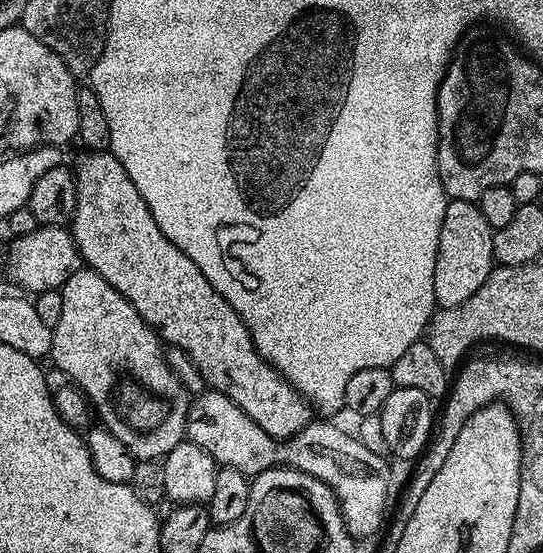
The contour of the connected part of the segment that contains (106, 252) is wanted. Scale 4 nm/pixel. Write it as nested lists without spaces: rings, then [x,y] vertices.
[[[86,151],[74,169],[76,179],[76,211],[68,228],[74,237],[78,253],[89,268],[95,269],[105,281],[112,283],[132,307],[148,323],[167,346],[179,349],[196,367],[203,382],[213,392],[228,395],[244,415],[248,415],[264,431],[279,439],[298,433],[312,420],[312,409],[305,397],[300,396],[278,371],[256,351],[248,327],[232,311],[232,307],[204,279],[200,267],[192,263],[188,255],[174,241],[168,239],[164,231],[152,219],[148,203],[144,203],[142,193],[136,191],[136,183],[128,179],[128,171],[109,151]]]

